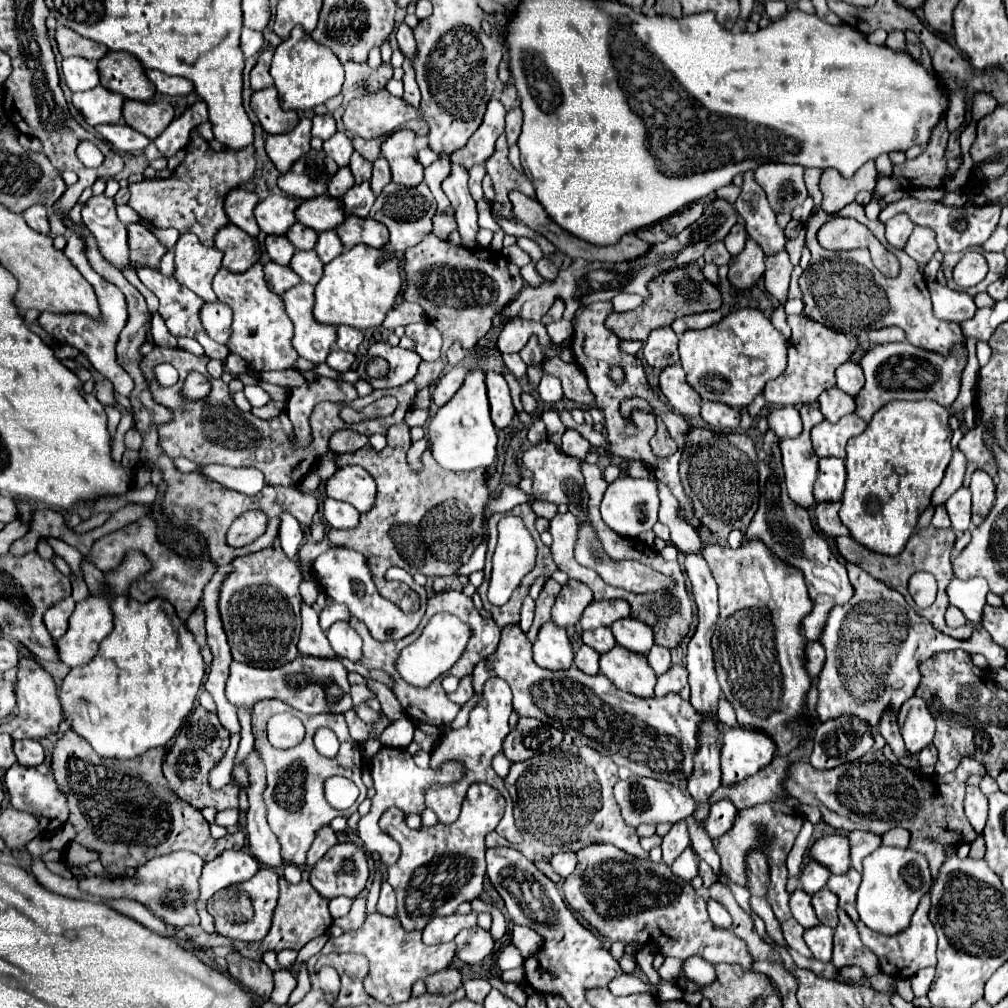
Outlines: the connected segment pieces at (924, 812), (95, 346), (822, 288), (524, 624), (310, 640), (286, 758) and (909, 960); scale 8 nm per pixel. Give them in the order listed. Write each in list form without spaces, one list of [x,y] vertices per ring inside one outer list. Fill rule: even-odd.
[[[870,750],[862,758],[850,762],[846,766],[832,768],[832,770],[816,770],[816,768],[812,768],[812,764],[808,760],[794,762],[794,764],[790,764],[790,768],[786,772],[784,790],[792,798],[800,800],[800,804],[820,808],[824,822],[832,828],[840,828],[840,830],[848,830],[848,832],[850,830],[870,830],[870,832],[882,836],[884,832],[902,824],[902,828],[906,828],[912,836],[910,848],[922,852],[928,858],[932,876],[938,876],[938,868],[942,868],[942,860],[946,860],[946,846],[958,848],[960,844],[972,844],[978,838],[978,834],[972,830],[972,826],[968,824],[968,820],[964,816],[962,802],[964,802],[966,780],[970,776],[984,776],[984,774],[986,774],[984,766],[974,758],[962,758],[958,768],[944,776],[916,774],[898,762],[886,760],[882,750]]]
[[[76,232],[68,238],[68,244],[64,248],[64,254],[72,260],[72,264],[80,270],[80,274],[92,284],[96,296],[98,296],[98,304],[100,304],[100,312],[102,312],[102,318],[100,320],[94,320],[92,316],[86,316],[86,314],[52,314],[52,312],[40,312],[38,316],[38,324],[58,342],[58,344],[68,344],[68,346],[74,346],[78,348],[88,360],[90,364],[100,372],[104,374],[112,384],[114,384],[114,390],[122,396],[130,396],[132,388],[134,388],[134,380],[130,380],[128,372],[120,368],[120,364],[116,364],[116,356],[114,356],[114,344],[118,342],[118,332],[122,332],[122,328],[126,326],[126,320],[128,320],[128,310],[126,310],[126,300],[124,300],[124,294],[114,286],[110,284],[108,280],[104,280],[100,274],[96,274],[90,264],[88,264],[88,258],[86,258],[86,248],[84,248],[84,242],[82,242],[82,236],[78,236]]]
[[[856,202],[846,206],[838,214],[856,218],[862,224],[866,224],[886,249],[898,256],[902,270],[900,270],[900,276],[888,278],[876,270],[870,258],[870,252],[866,250],[830,252],[826,248],[820,248],[816,234],[820,226],[826,224],[832,216],[826,214],[824,210],[818,210],[808,220],[808,232],[806,232],[806,244],[812,252],[812,260],[810,260],[810,266],[802,272],[798,282],[802,290],[802,300],[804,300],[804,316],[808,316],[814,322],[826,324],[826,328],[834,328],[834,332],[846,332],[848,336],[860,336],[862,332],[898,326],[906,332],[906,340],[910,344],[928,348],[932,352],[942,352],[942,354],[948,352],[952,344],[960,342],[962,340],[960,326],[954,322],[938,320],[934,316],[930,292],[920,272],[920,266],[904,250],[898,250],[888,243],[884,234],[885,225],[880,220],[868,220],[864,216],[864,208]]]
[[[528,596],[522,604],[522,614],[520,614],[520,628],[522,632],[528,632],[532,626],[532,618],[534,618],[534,600]]]
[[[302,602],[302,634],[298,642],[298,650],[308,656],[320,656],[320,658],[334,658],[334,650],[330,648],[330,642],[324,634],[324,630],[318,626],[318,612]]]
[[[262,700],[254,706],[252,712],[252,734],[256,738],[254,746],[258,748],[264,764],[266,764],[266,772],[268,772],[268,788],[264,792],[264,802],[268,808],[268,824],[272,828],[272,832],[276,834],[280,846],[282,846],[282,858],[284,862],[290,864],[298,864],[304,866],[306,862],[306,852],[310,850],[310,844],[316,836],[316,832],[322,826],[328,826],[332,822],[332,818],[336,816],[352,816],[354,812],[358,812],[360,802],[366,798],[366,786],[362,784],[362,746],[354,740],[348,742],[348,728],[346,728],[346,720],[342,714],[318,714],[318,716],[306,716],[302,712],[298,712],[296,708],[290,708],[290,704],[282,702],[282,700]],[[278,712],[290,712],[294,716],[298,716],[302,720],[302,724],[306,726],[306,736],[304,740],[288,750],[280,750],[274,748],[268,738],[266,738],[266,722],[270,716],[278,714]],[[316,728],[332,728],[340,740],[340,750],[334,758],[326,758],[322,754],[316,752],[314,744],[312,744],[312,736],[316,732]],[[330,776],[346,776],[350,778],[354,784],[358,784],[360,788],[360,796],[356,800],[356,804],[348,810],[336,810],[332,808],[326,798],[324,798],[324,782]]]
[[[930,892],[922,896],[918,910],[912,916],[910,926],[894,936],[878,934],[878,932],[866,928],[866,924],[862,924],[862,922],[856,924],[862,942],[878,956],[880,968],[884,974],[888,974],[892,978],[912,978],[918,970],[922,970],[926,966],[936,966],[936,942],[938,942],[938,938],[936,938],[936,930],[934,930],[930,918],[928,918],[928,912],[930,912]]]

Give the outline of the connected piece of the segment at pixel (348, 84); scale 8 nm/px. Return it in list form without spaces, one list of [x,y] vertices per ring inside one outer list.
[[[346,62],[346,64],[344,64],[344,70],[346,70],[346,82],[344,82],[344,86],[342,86],[344,102],[342,102],[342,106],[334,112],[334,118],[336,118],[338,130],[348,132],[348,130],[342,126],[342,120],[340,120],[346,104],[348,104],[352,98],[364,96],[364,94],[368,94],[368,92],[382,90],[382,88],[386,86],[386,82],[392,78],[392,66],[390,66],[390,64],[382,64],[380,68],[374,70],[374,68],[370,68],[368,64]]]

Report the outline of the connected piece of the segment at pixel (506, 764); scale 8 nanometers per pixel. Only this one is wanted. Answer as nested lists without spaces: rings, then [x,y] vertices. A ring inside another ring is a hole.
[[[500,752],[500,754],[496,754],[494,756],[494,760],[492,760],[492,768],[494,768],[494,772],[500,776],[500,778],[506,778],[506,774],[508,774],[508,770],[510,770],[510,760],[506,760],[506,756]]]

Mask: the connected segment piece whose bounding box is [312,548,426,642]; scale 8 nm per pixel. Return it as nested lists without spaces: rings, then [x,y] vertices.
[[[328,548],[324,554],[320,554],[314,564],[312,564],[312,572],[314,572],[314,578],[320,582],[322,590],[326,596],[330,596],[334,602],[338,604],[344,604],[348,610],[350,610],[350,616],[362,620],[370,634],[384,642],[384,640],[390,640],[390,638],[404,638],[408,636],[410,632],[414,632],[424,616],[424,604],[426,604],[426,590],[424,586],[418,586],[412,576],[402,570],[402,568],[390,568],[388,570],[388,578],[390,580],[404,580],[406,584],[410,584],[412,590],[416,590],[420,594],[420,608],[412,614],[406,614],[398,608],[398,604],[394,604],[392,600],[386,600],[380,596],[378,588],[374,586],[374,580],[372,580],[372,572],[366,564],[366,558],[360,554],[360,552],[348,552],[348,550],[342,550],[342,548]]]

